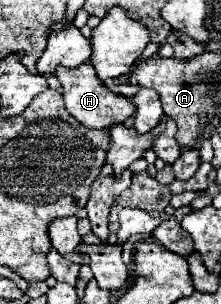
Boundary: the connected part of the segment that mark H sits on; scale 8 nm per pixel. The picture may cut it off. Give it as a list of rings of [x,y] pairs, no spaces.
[[[82,64],[76,70],[68,70],[68,68],[56,68],[56,78],[62,82],[62,96],[66,102],[66,110],[70,112],[70,116],[74,116],[80,124],[88,126],[88,128],[96,128],[96,130],[106,130],[112,124],[122,124],[124,120],[128,120],[136,108],[134,104],[126,98],[126,96],[116,96],[112,94],[96,76],[92,64]]]

